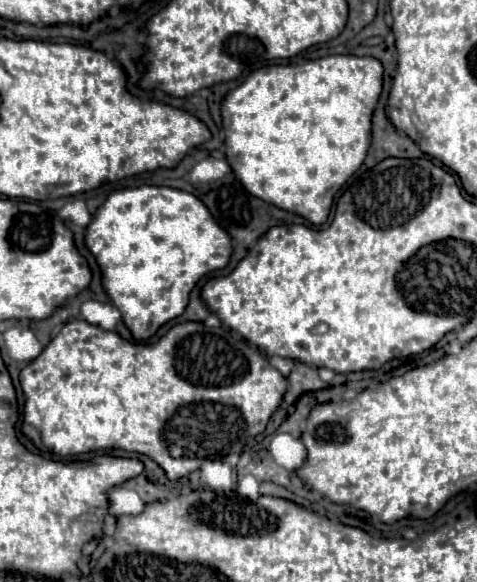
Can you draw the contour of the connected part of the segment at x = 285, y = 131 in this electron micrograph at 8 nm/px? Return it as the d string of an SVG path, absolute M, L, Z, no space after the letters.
M329 55L329 57L315 59L315 61L307 61L303 65L269 65L269 67L261 67L261 69L249 73L245 83L241 87L233 89L223 99L223 105L221 105L223 127L225 127L225 143L227 143L227 161L231 163L233 173L237 175L237 179L245 185L245 189L251 195L255 195L255 197L259 197L267 203L273 203L273 205L277 205L285 211L293 211L293 213L305 217L307 221L311 221L313 225L323 225L329 219L335 195L347 183L347 179L361 167L361 163L367 157L369 141L371 141L371 127L373 127L373 113L375 113L375 105L381 97L381 91L383 91L383 63L375 57Z

